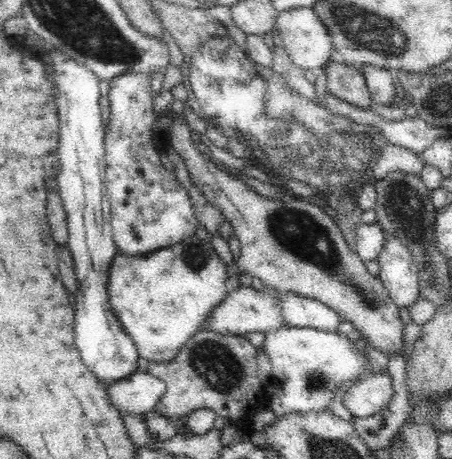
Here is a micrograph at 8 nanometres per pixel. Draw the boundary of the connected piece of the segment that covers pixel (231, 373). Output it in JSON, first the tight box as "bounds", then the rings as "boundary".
{"bounds":[147,330,268,440],"boundary":[[[200,330],[183,345],[174,361],[150,362],[147,366],[147,373],[161,379],[167,385],[162,400],[157,402],[153,411],[171,417],[187,416],[192,410],[209,408],[218,414],[220,424],[241,425],[243,439],[248,440],[251,433],[254,432],[249,420],[255,414],[264,413],[264,407],[267,407],[268,404],[268,397],[265,393],[265,387],[268,384],[264,385],[263,378],[259,378],[258,354],[259,346],[254,346],[243,335]]]}

